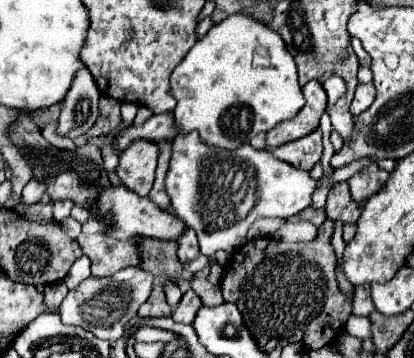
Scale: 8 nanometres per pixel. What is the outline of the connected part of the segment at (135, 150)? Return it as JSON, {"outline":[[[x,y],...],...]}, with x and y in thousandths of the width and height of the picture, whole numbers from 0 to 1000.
{"outline":[[[326,394],[297,433],[287,433],[283,489],[302,522],[350,550],[374,500],[374,466],[384,439],[384,405],[374,394]]]}

